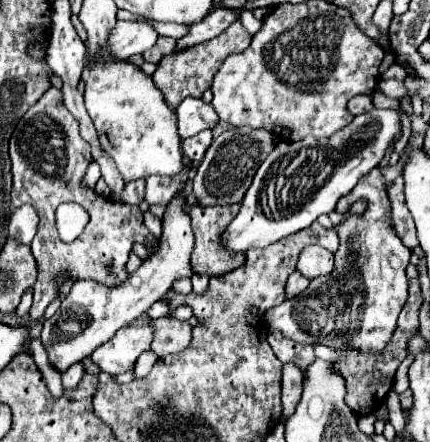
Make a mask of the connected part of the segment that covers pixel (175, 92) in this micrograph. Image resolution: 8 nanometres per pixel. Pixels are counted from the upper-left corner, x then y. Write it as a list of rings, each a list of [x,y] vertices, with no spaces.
[[[236,20],[228,30],[224,30],[220,36],[212,38],[212,40],[206,40],[202,44],[196,44],[196,46],[190,46],[190,48],[184,48],[184,50],[176,50],[168,56],[164,56],[158,64],[156,64],[156,72],[152,74],[154,78],[154,84],[164,92],[164,98],[166,102],[176,108],[186,96],[202,96],[210,84],[212,84],[212,78],[214,78],[214,72],[220,70],[222,62],[234,54],[234,52],[244,52],[250,44],[252,36],[242,28],[242,24]]]

